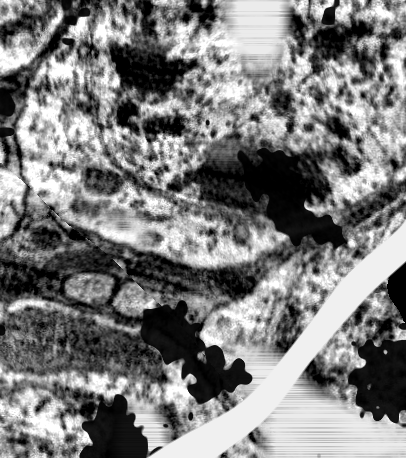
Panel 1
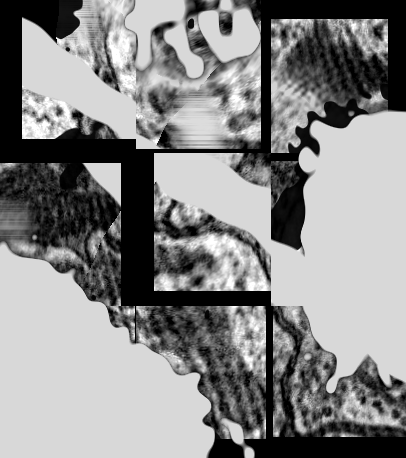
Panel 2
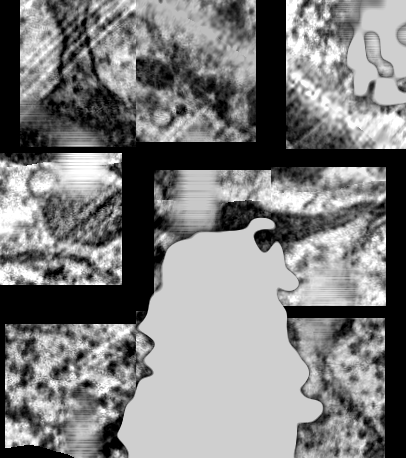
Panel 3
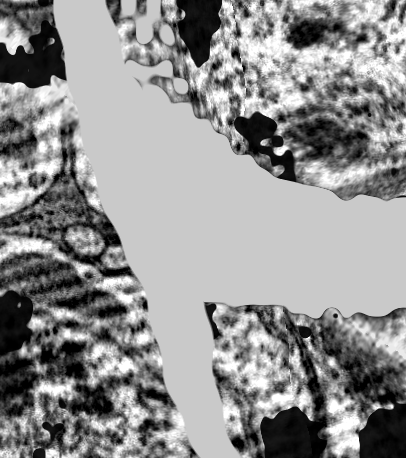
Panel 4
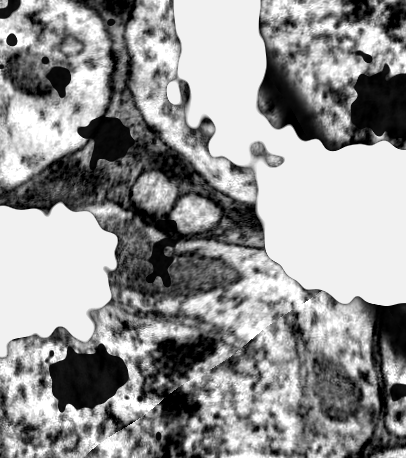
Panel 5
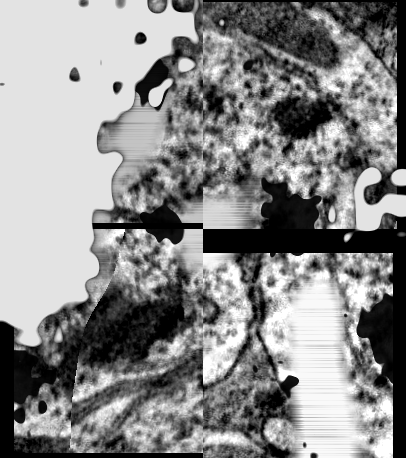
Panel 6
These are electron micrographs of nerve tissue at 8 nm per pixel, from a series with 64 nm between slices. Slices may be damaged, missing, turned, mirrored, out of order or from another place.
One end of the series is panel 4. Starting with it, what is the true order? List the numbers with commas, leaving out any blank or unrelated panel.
4, 6, 5, 1, 2, 3

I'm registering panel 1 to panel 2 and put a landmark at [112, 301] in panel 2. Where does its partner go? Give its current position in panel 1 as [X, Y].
[91, 374]

